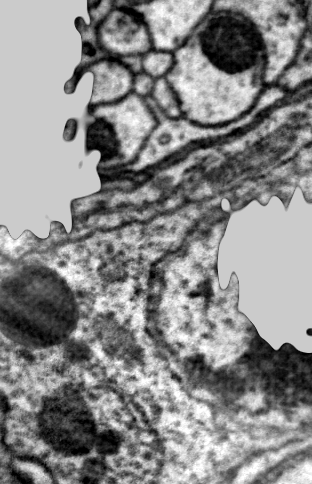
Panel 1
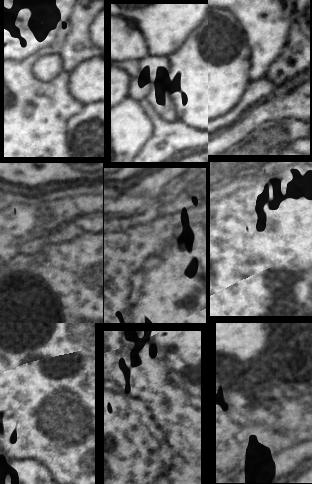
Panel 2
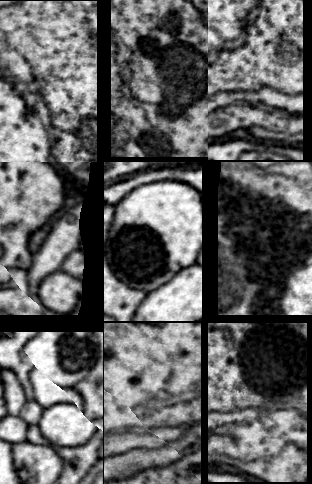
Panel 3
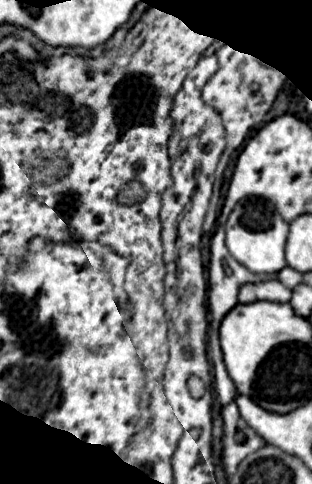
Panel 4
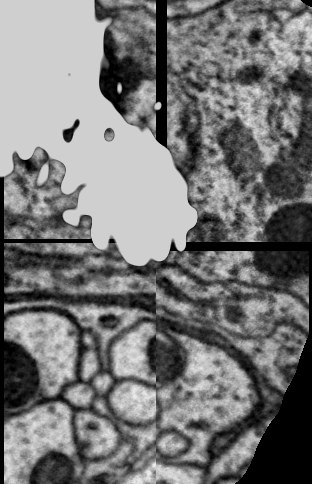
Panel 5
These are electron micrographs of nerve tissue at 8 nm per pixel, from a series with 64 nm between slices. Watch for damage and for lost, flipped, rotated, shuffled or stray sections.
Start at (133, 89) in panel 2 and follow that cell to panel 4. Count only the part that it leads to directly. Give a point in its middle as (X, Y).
(290, 278)

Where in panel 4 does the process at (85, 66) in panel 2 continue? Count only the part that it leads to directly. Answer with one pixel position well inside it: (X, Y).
(307, 242)

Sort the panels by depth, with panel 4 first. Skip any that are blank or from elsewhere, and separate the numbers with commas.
4, 5, 3, 1, 2

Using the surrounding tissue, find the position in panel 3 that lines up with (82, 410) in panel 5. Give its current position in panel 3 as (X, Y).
(19, 440)

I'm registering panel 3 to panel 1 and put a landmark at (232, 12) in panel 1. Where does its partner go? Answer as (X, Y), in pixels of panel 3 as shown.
(127, 289)

